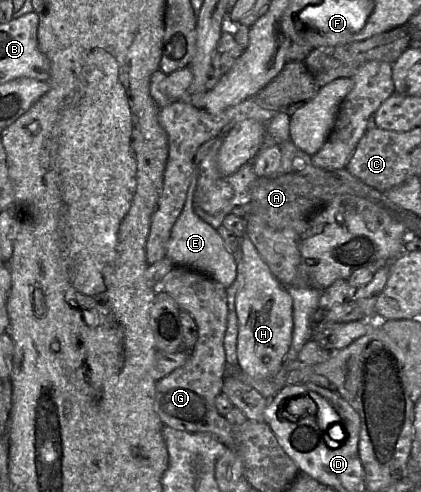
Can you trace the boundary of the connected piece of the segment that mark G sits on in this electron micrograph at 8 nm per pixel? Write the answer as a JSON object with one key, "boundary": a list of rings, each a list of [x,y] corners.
{"boundary":[[[175,266],[171,269],[159,284],[159,288],[171,295],[181,310],[185,310],[192,315],[198,327],[198,339],[183,366],[157,379],[156,411],[164,425],[187,432],[207,432],[227,446],[232,446],[234,445],[234,430],[231,429],[231,424],[224,416],[219,414],[215,407],[215,399],[222,393],[226,368],[224,337],[229,313],[227,288],[201,272],[183,266]]]}

